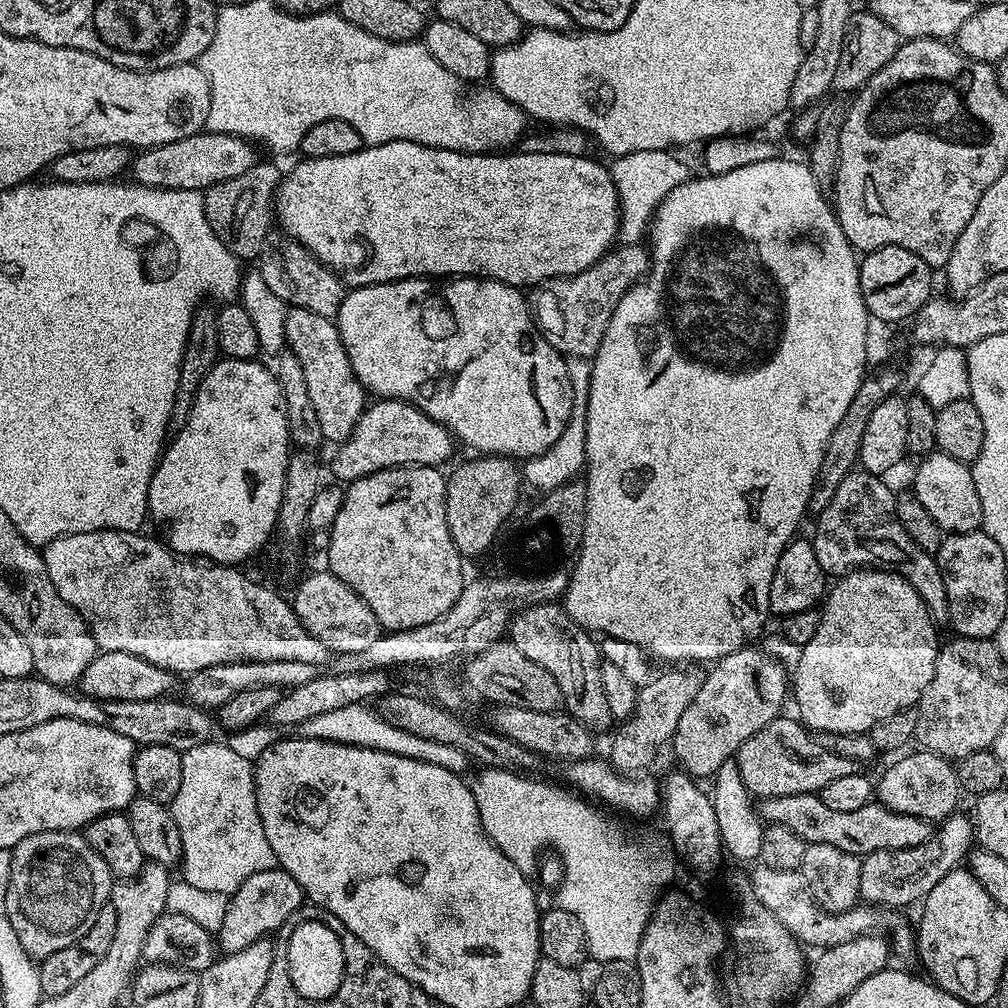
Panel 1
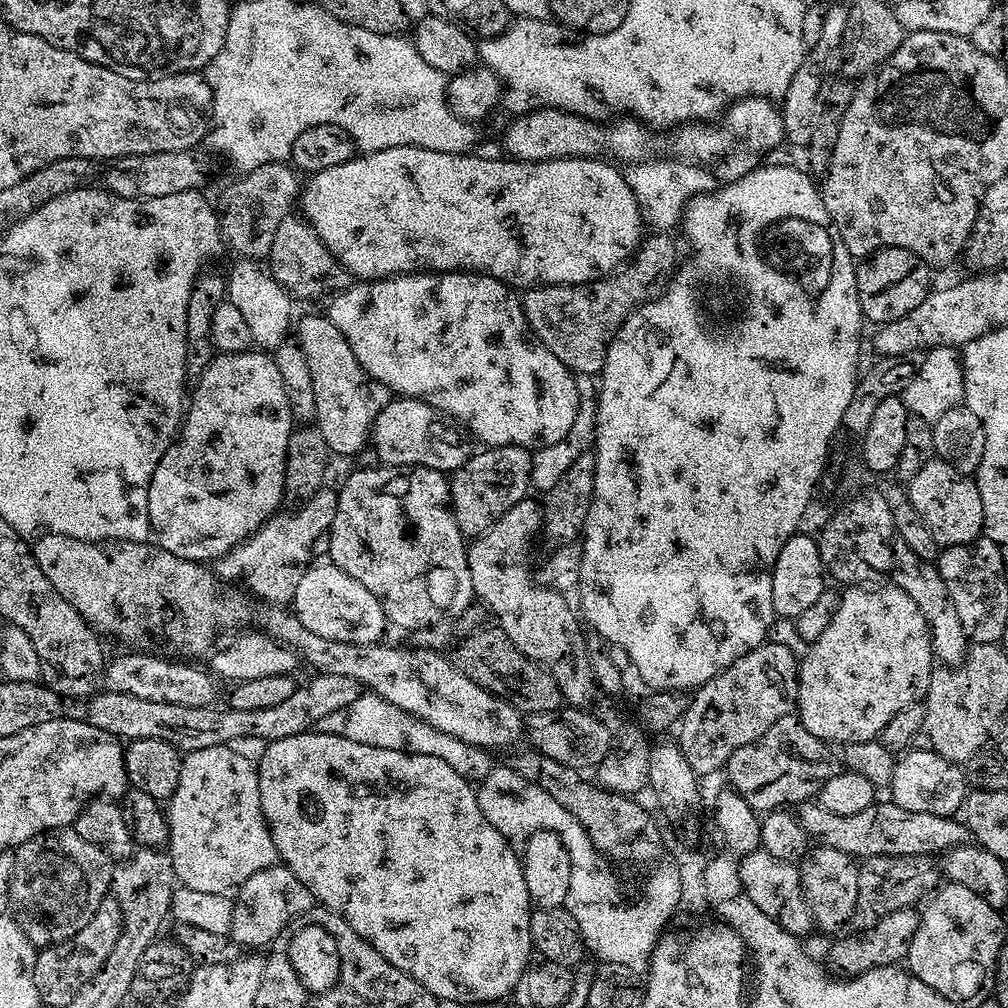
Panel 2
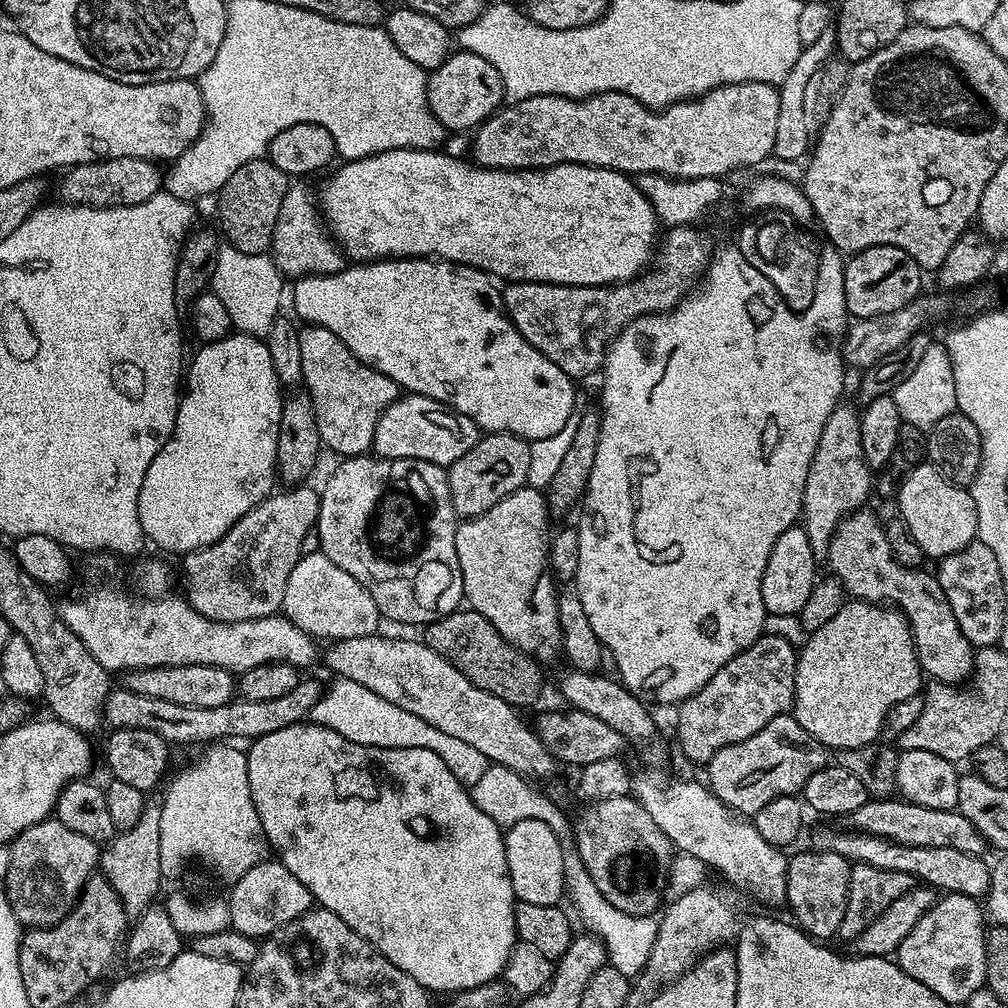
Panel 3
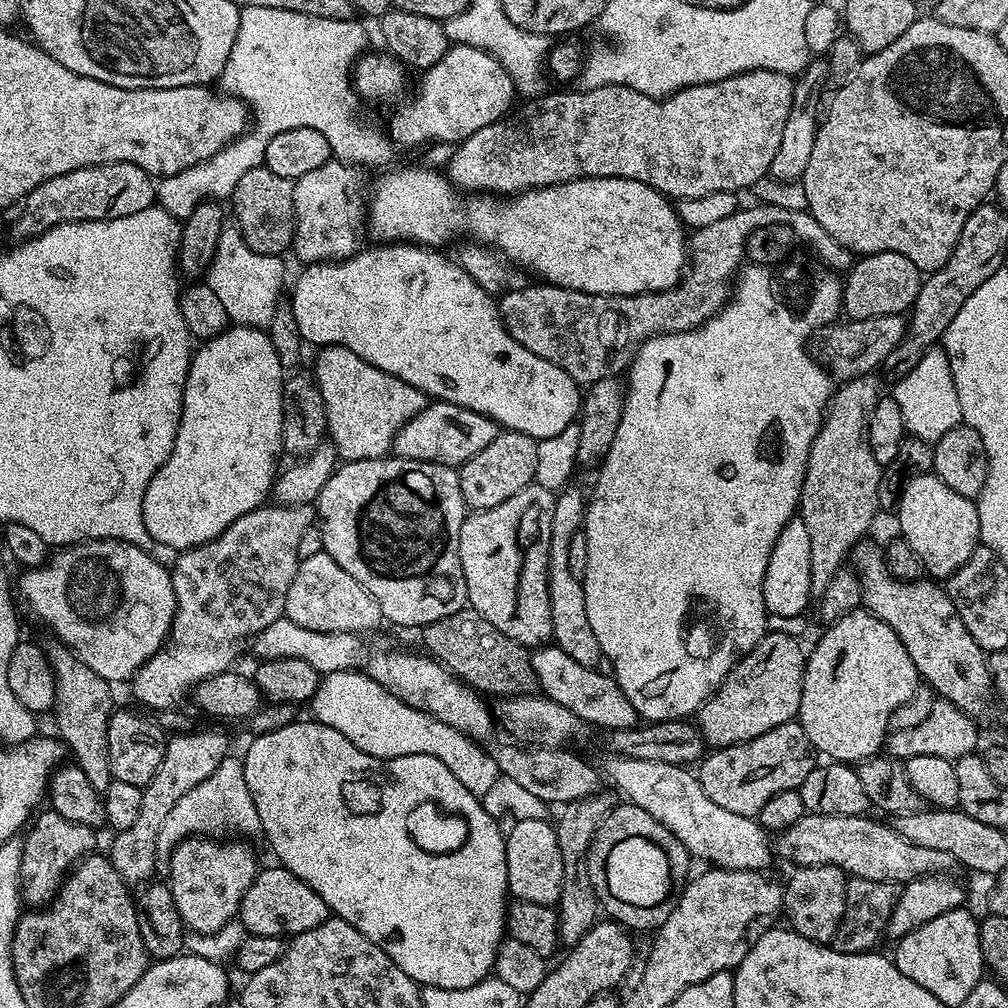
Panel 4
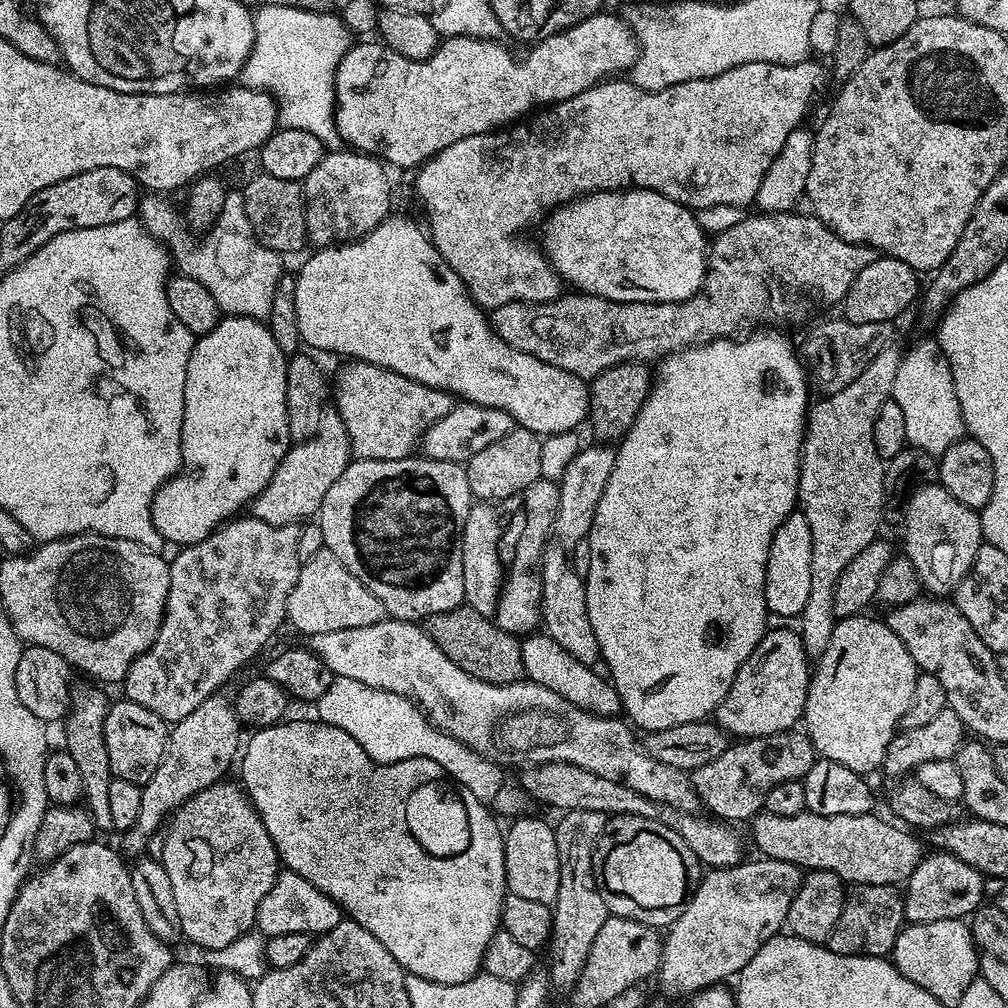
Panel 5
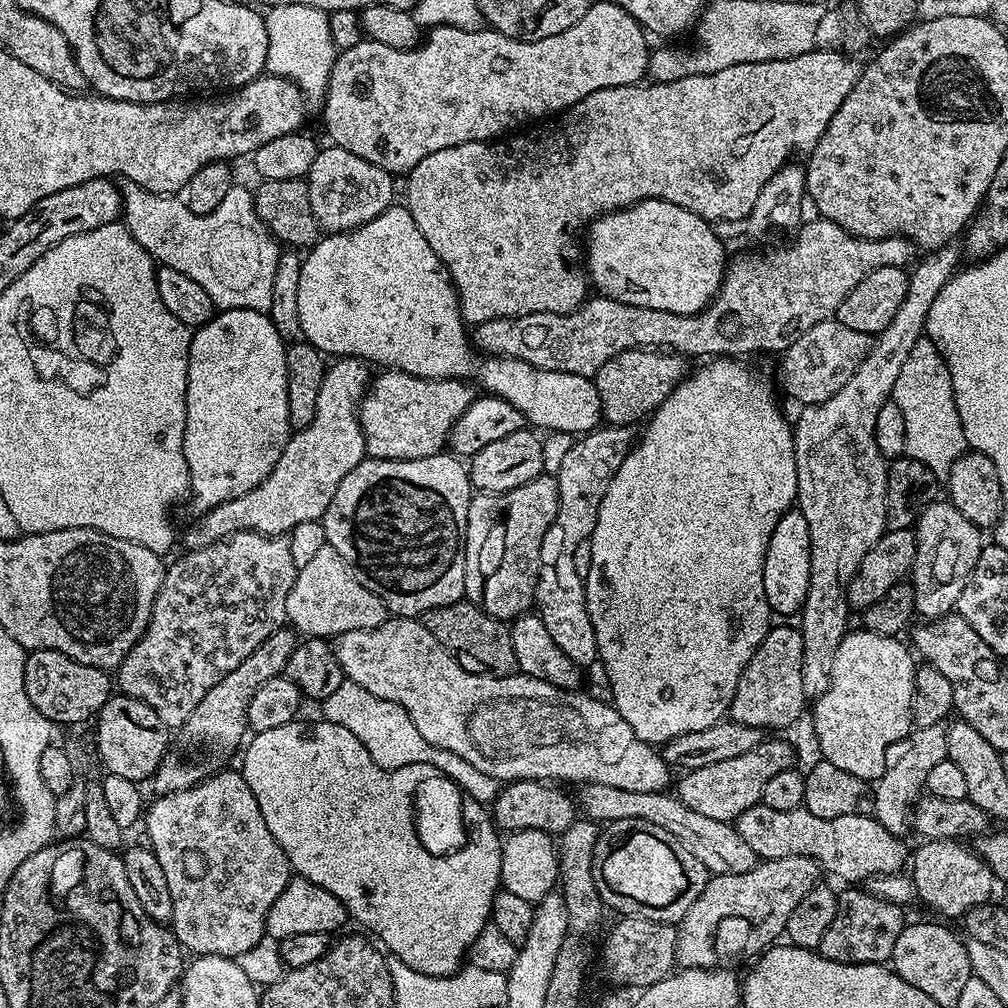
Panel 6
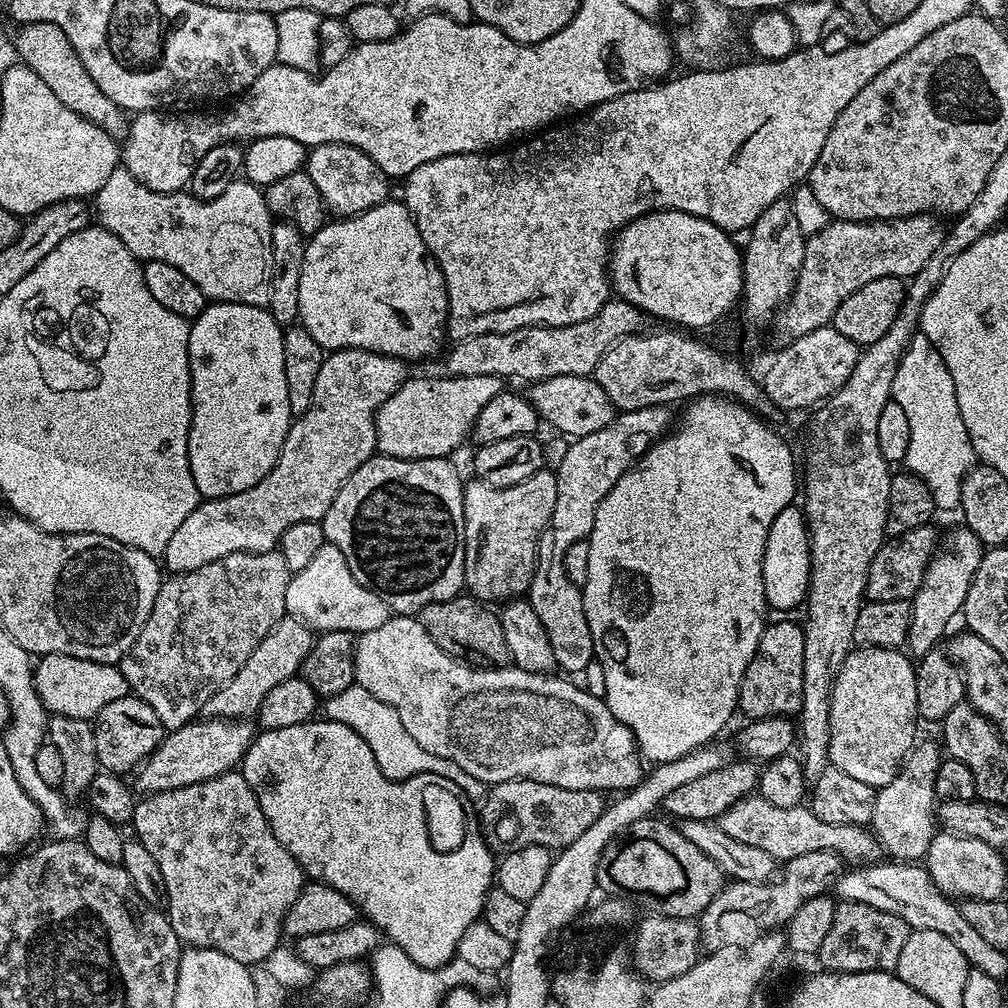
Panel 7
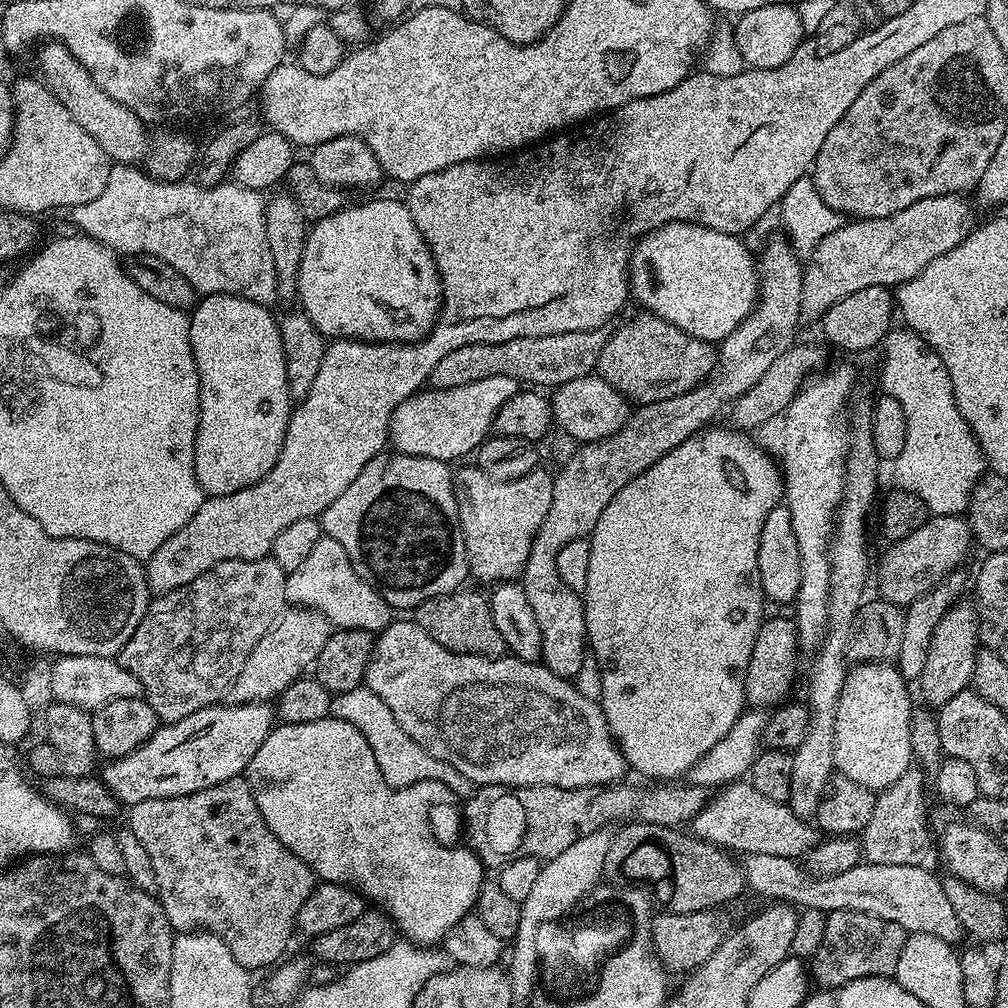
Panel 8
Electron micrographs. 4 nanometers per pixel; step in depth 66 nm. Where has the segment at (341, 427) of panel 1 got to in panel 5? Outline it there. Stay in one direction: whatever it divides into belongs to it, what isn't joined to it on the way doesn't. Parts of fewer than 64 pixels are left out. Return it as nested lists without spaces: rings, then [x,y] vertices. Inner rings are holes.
[[[348,360],[334,376],[334,410],[342,418],[357,460],[406,460],[417,451],[426,430],[454,407],[449,392],[414,382],[394,370]]]

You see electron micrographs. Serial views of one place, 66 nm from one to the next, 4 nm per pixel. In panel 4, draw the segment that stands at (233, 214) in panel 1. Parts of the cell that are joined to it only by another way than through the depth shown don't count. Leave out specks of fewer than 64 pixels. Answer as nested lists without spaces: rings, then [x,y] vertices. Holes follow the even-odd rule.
[[[263,166],[246,170],[232,191],[230,212],[236,215],[234,224],[244,241],[258,254],[283,257],[284,251],[287,253],[291,249],[296,229],[293,181],[281,178],[274,170]]]

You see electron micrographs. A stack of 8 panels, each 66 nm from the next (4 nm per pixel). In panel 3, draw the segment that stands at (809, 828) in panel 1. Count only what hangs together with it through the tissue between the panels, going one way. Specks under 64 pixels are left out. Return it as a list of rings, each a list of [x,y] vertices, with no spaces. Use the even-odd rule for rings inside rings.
[[[870,798],[866,806],[854,810],[854,814],[846,817],[846,824],[851,831],[886,838],[902,846],[950,846],[950,850],[962,850],[962,854],[975,856],[980,856],[986,848],[982,834],[974,830],[974,822],[970,822],[970,818],[966,818],[958,810],[930,810],[930,806],[911,804],[903,798]]]

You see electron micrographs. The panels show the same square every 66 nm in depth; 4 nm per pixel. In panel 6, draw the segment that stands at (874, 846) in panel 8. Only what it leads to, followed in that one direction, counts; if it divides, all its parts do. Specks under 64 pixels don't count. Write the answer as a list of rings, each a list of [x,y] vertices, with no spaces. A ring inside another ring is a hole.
[[[944,724],[913,727],[903,740],[894,742],[886,750],[886,766],[880,779],[874,784],[874,815],[876,821],[895,836],[903,837],[912,824],[912,809],[925,791],[924,783],[930,778],[930,769],[938,762],[948,759],[948,747],[944,744],[946,728]]]

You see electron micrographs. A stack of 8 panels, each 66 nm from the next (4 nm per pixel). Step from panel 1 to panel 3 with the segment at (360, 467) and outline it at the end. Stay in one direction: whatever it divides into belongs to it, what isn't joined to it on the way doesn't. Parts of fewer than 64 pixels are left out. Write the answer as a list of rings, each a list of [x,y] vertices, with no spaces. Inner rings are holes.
[[[415,394],[401,395],[386,411],[376,427],[374,452],[385,460],[425,460],[447,466],[458,462],[480,441],[482,429],[470,418],[447,408],[434,398]]]

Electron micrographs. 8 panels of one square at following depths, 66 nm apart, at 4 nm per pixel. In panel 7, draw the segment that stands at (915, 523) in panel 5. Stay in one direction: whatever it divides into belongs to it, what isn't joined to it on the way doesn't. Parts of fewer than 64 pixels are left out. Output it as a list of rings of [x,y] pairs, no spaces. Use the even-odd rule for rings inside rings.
[[[957,526],[948,537],[939,541],[938,547],[932,553],[922,584],[911,598],[912,620],[908,624],[908,639],[906,648],[913,657],[925,656],[933,651],[940,639],[945,639],[944,631],[952,619],[961,615],[966,594],[970,590],[970,582],[974,570],[978,570],[978,562],[982,562],[986,548],[981,544],[978,534],[966,527]]]

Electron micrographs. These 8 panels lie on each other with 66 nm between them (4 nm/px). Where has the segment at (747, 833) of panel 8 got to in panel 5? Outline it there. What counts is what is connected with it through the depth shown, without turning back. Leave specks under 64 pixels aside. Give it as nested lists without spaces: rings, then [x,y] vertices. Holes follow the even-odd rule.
[[[761,810],[752,817],[750,827],[752,840],[760,851],[757,853],[767,859],[790,862],[802,870],[833,872],[849,885],[907,885],[918,862],[924,860],[926,848],[912,837],[915,835],[907,827],[876,815],[823,816],[805,810],[796,816],[782,816]]]

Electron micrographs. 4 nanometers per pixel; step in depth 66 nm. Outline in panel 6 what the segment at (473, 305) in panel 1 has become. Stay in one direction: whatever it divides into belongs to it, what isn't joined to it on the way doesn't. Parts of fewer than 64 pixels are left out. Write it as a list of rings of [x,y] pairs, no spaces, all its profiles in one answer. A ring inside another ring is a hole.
[[[407,206],[388,208],[382,214],[378,214],[378,218],[374,218],[349,232],[321,235],[320,239],[311,248],[307,249],[300,266],[298,314],[300,315],[300,331],[303,339],[314,345],[322,354],[327,354],[332,358],[356,356],[369,365],[384,364],[380,366],[388,370],[414,374],[418,378],[426,378],[427,380],[468,378],[468,375],[476,368],[477,353],[470,343],[469,329],[460,316],[460,299],[456,297],[456,285],[453,284],[450,274],[438,258],[438,254],[434,254],[434,250],[430,250],[430,242],[426,242],[426,238],[422,238],[422,230],[418,230],[418,222],[414,222]],[[485,355],[483,359],[484,364],[476,368],[475,383],[480,383],[485,393],[506,398],[506,402],[516,407],[533,429],[544,428],[545,433],[583,434],[591,432],[601,423],[595,379],[578,374],[542,370],[530,366],[530,362],[522,362],[509,356]]]

